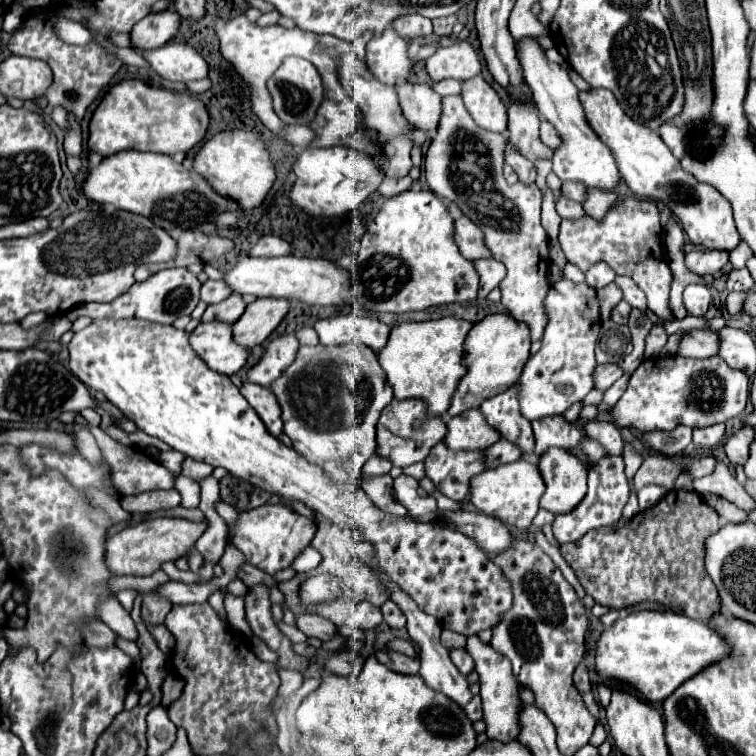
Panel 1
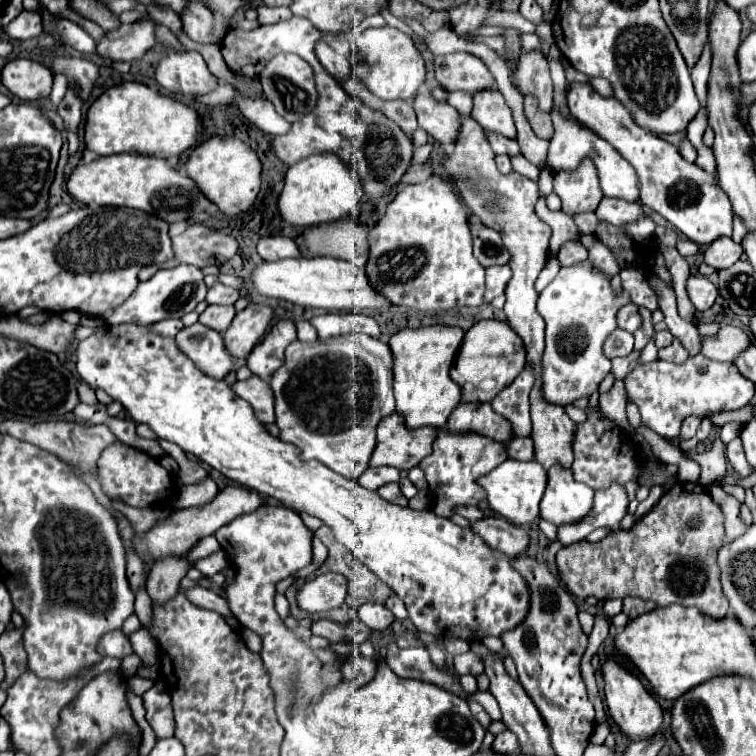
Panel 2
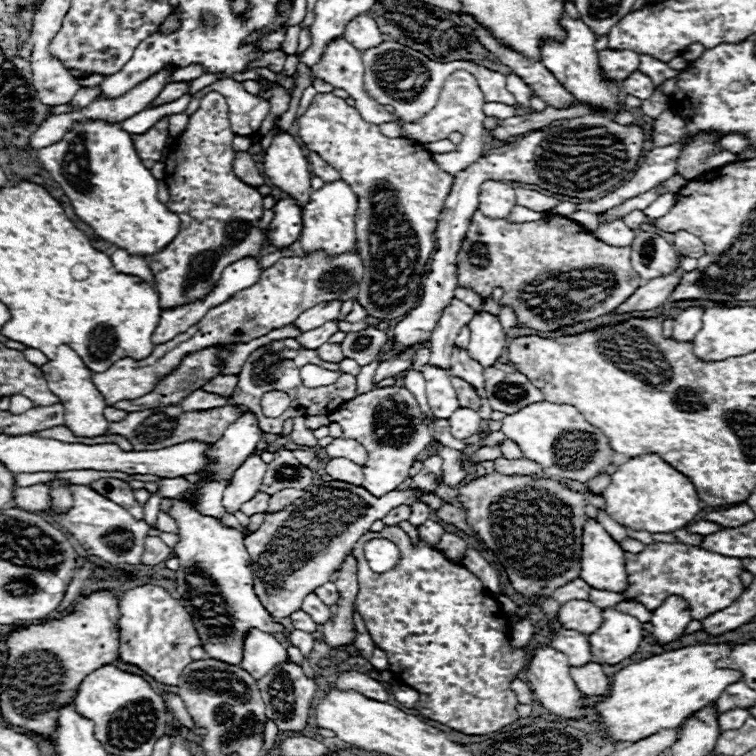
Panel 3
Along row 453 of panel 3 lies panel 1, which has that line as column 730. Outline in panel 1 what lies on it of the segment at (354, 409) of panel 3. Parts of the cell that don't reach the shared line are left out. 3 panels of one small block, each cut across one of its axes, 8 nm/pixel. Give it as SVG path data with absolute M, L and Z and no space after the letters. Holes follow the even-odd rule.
M656 356L646 358L636 372L630 376L628 388L618 400L618 404L612 408L612 420L620 428L638 428L638 430L672 430L678 424L690 426L690 428L706 428L714 426L718 422L728 422L736 418L748 402L748 376L742 370L730 368L722 358L710 356L710 358L680 358L680 356Z

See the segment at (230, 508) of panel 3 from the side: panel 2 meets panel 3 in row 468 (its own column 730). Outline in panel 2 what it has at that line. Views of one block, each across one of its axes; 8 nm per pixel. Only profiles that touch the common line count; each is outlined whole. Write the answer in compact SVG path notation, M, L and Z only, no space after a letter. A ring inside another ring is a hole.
M716 238L712 246L708 246L704 254L704 262L716 270L732 266L744 254L742 246L736 244L732 238Z

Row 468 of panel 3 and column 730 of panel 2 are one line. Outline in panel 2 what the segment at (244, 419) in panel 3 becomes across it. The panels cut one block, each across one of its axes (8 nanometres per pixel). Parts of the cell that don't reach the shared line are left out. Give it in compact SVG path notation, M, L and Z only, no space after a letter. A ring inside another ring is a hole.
M568 82L568 106L574 118L606 138L628 160L642 184L642 204L662 214L676 230L696 244L712 244L720 236L732 236L732 206L714 178L698 164L682 158L678 146L640 128L616 98L600 96L588 82Z

